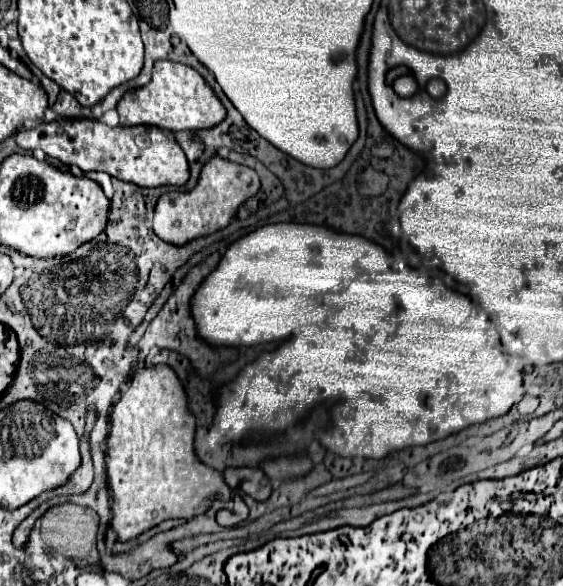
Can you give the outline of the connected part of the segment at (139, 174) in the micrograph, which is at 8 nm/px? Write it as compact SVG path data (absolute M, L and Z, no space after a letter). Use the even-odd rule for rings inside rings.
M64 119L54 123L40 123L34 129L22 129L16 133L16 143L28 151L42 149L48 157L60 159L66 165L76 165L82 171L104 171L120 181L128 181L138 187L182 187L190 177L184 151L170 133L158 127L108 127L94 119ZM138 135L150 137L150 149L140 149L136 145L134 139Z

